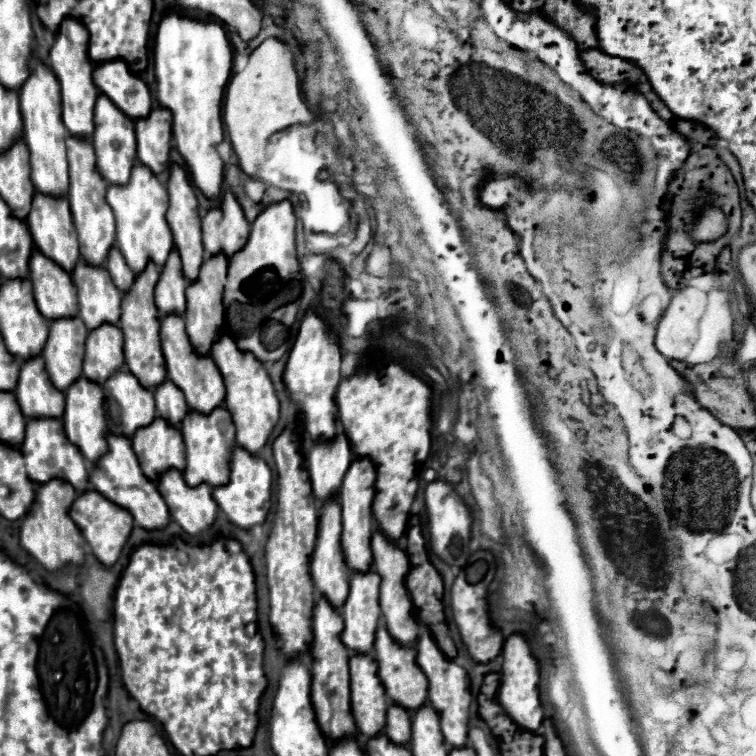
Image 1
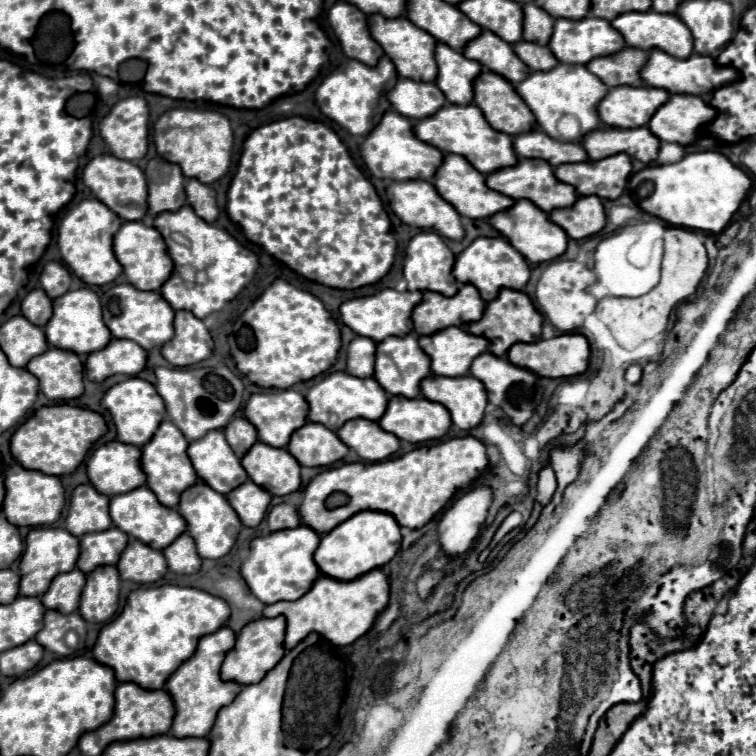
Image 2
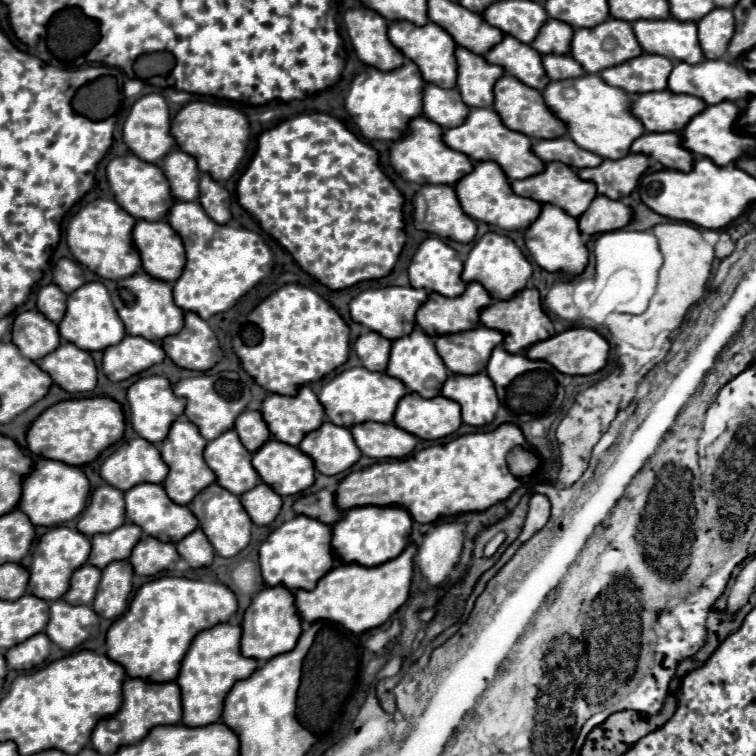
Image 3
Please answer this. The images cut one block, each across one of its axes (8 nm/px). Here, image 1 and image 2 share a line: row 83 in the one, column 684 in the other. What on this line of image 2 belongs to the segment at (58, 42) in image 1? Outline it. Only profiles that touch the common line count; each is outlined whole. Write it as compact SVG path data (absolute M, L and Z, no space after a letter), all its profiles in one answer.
M650 50L646 64L640 70L640 78L644 80L644 84L654 86L654 88L664 88L666 92L684 92L684 94L694 94L694 96L702 96L702 94L710 94L716 88L734 82L738 76L738 72L734 68L728 66L720 66L714 58L710 56L700 56L700 54L692 54L686 60L674 58L670 54L666 54L664 50Z

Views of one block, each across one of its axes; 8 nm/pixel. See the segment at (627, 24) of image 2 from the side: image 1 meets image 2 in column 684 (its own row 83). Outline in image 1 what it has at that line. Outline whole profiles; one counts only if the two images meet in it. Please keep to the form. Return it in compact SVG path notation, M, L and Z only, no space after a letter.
M32 58L32 76L28 76L28 84L20 88L20 114L24 122L24 142L30 152L32 166L32 184L36 192L60 198L68 194L68 160L66 160L66 134L62 116L60 116L60 86L56 78L48 72L38 58Z

